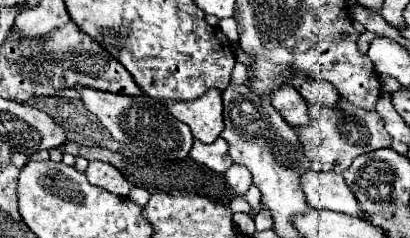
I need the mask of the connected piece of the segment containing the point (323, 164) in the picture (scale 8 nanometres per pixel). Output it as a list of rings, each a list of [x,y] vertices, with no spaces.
[[[346,98],[336,108],[324,108],[324,104],[310,106],[312,124],[306,128],[294,128],[304,152],[312,164],[312,170],[316,172],[336,172],[342,174],[356,156],[372,152],[376,148],[388,148],[392,142],[392,136],[384,130],[384,122],[376,112],[368,112],[364,108],[356,108]]]

